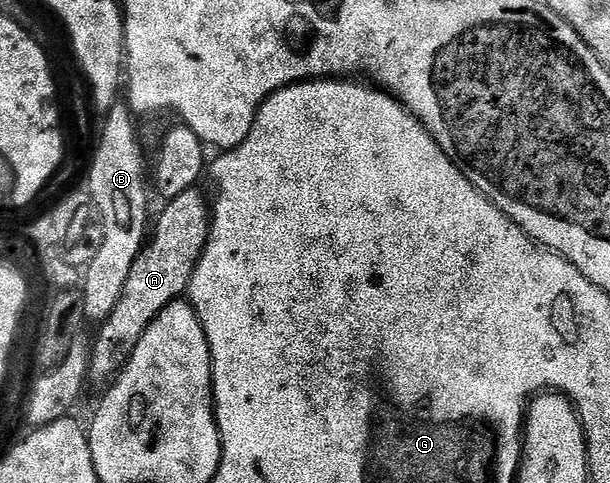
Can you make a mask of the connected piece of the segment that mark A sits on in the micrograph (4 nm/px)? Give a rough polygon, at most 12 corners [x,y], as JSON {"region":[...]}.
{"region":[[195,189],[169,200],[88,351],[109,384],[187,294],[210,235]]}

